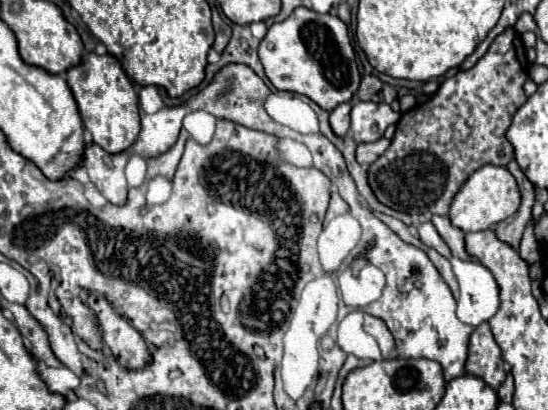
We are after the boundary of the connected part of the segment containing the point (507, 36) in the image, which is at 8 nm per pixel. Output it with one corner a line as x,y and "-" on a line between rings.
505,29
495,37
489,51
467,71
461,71
437,89
429,99
419,103
419,107
409,109
399,117
399,125
389,149
369,165
369,185
383,205
403,211
409,215
433,213
447,215
453,195
459,191
463,181
483,165
507,167
513,159
513,147
505,139
505,131
511,125
515,111
527,101
523,93
523,83
527,81
527,57
525,45
515,29

